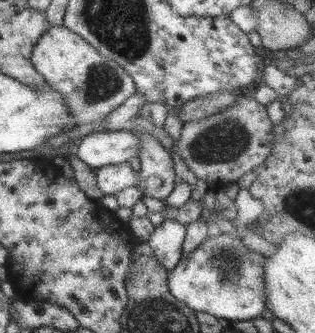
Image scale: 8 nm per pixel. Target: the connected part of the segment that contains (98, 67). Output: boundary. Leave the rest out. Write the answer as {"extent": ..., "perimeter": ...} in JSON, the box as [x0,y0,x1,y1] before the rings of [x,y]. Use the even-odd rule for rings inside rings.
{"extent":[31,24,137,124],"perimeter":[[[64,24],[50,25],[31,51],[31,64],[45,82],[63,95],[68,110],[76,118],[75,124],[105,119],[137,90],[133,77],[121,65],[101,55],[93,45]]]}

